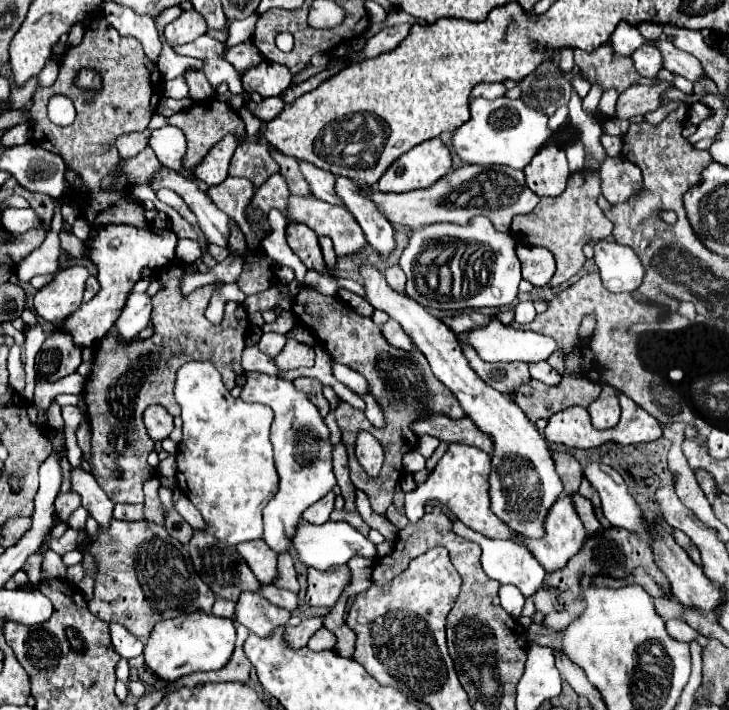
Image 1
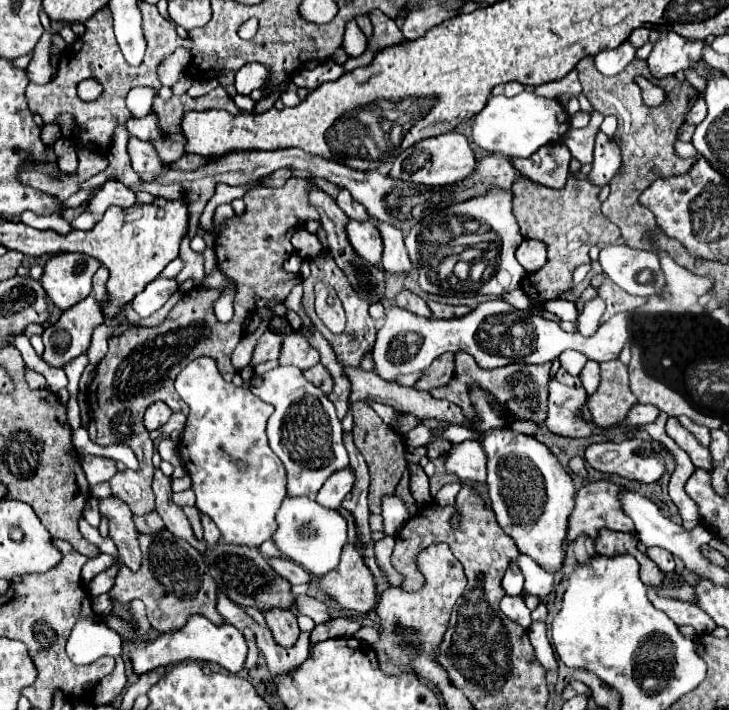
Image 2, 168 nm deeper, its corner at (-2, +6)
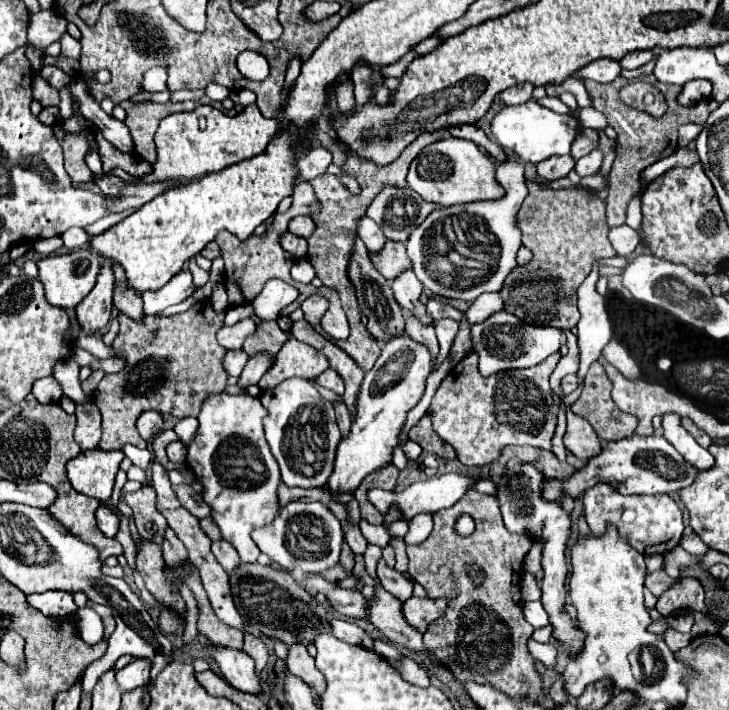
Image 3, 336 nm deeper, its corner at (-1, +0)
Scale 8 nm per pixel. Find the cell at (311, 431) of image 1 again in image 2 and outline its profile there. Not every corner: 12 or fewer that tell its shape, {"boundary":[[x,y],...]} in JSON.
{"boundary":[[297,367],[249,385],[287,497],[349,467],[333,403]]}

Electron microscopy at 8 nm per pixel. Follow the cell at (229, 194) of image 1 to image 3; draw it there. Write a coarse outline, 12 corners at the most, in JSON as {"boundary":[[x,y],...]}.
{"boundary":[[324,147],[312,149],[298,161],[300,179],[312,181],[326,173],[332,153]]}

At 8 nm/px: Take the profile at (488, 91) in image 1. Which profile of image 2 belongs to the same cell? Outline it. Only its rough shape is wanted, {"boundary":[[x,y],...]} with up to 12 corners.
{"boundary":[[503,83],[495,87],[493,95],[503,93],[513,97],[523,91],[521,83]]}

